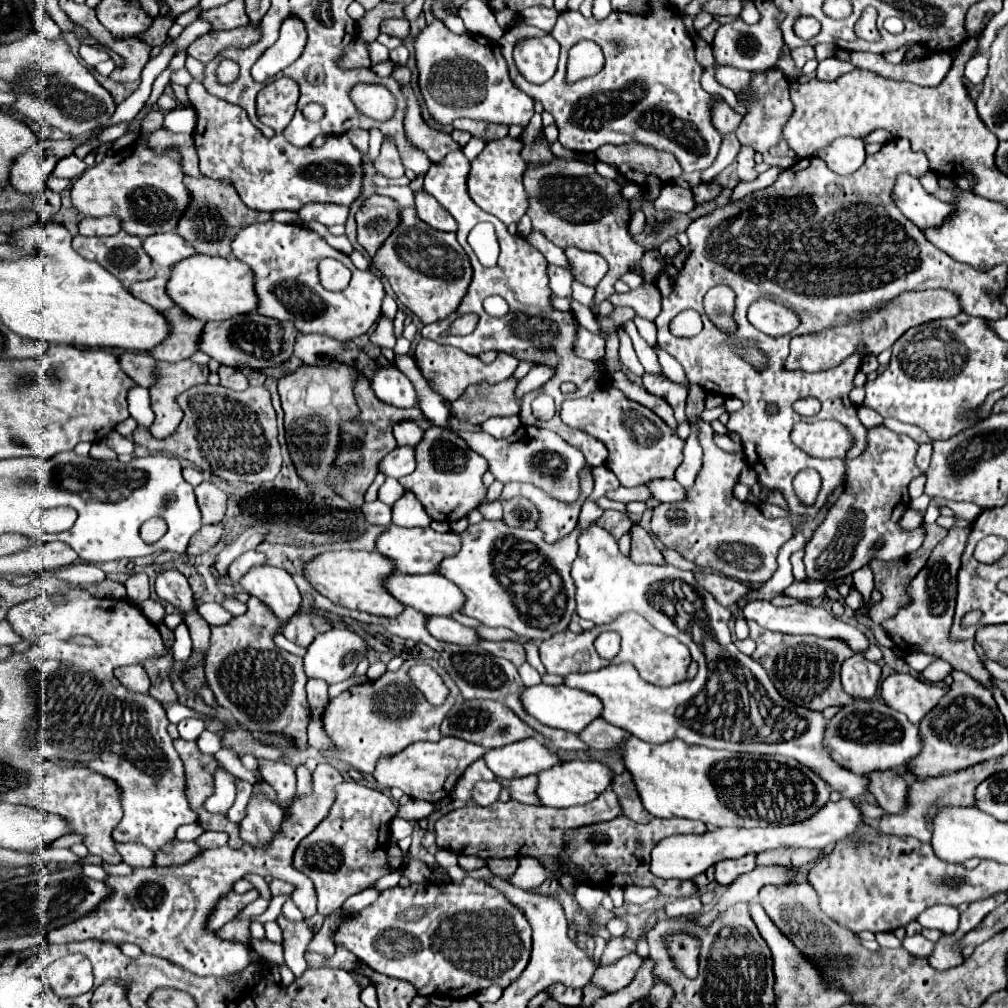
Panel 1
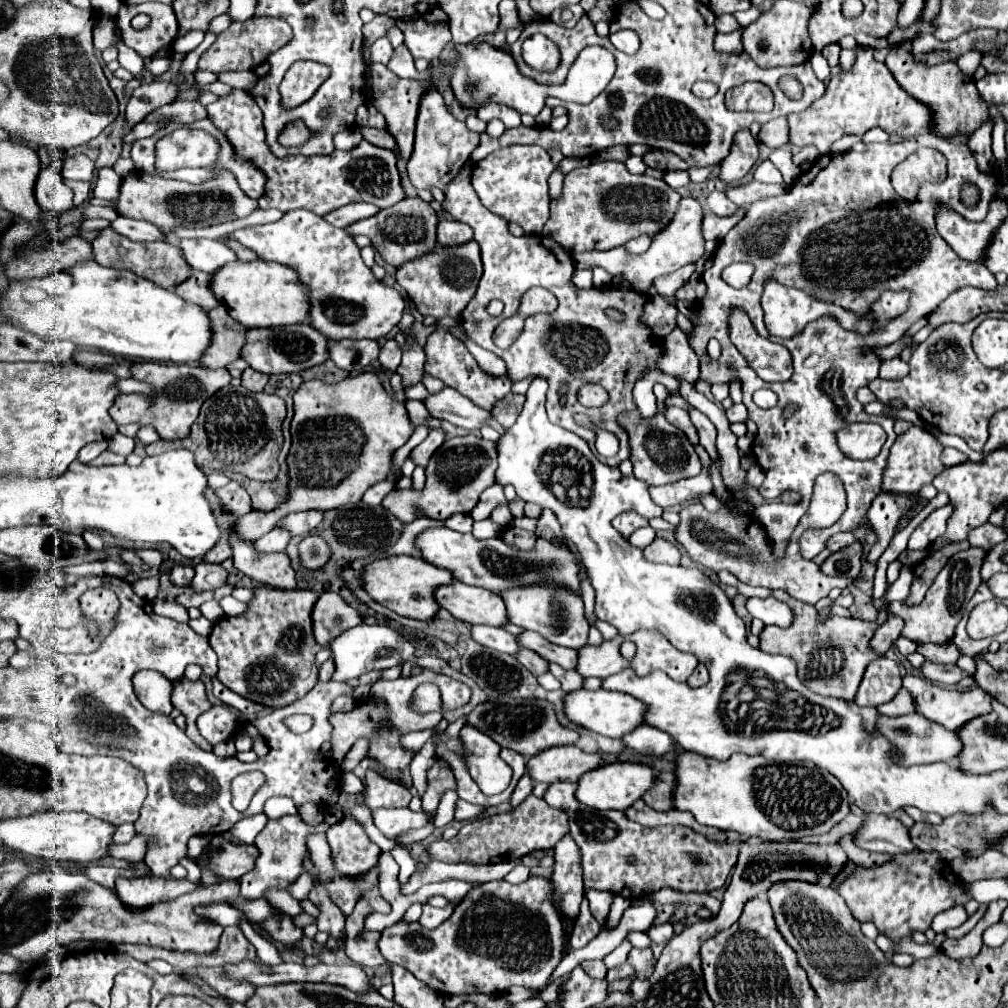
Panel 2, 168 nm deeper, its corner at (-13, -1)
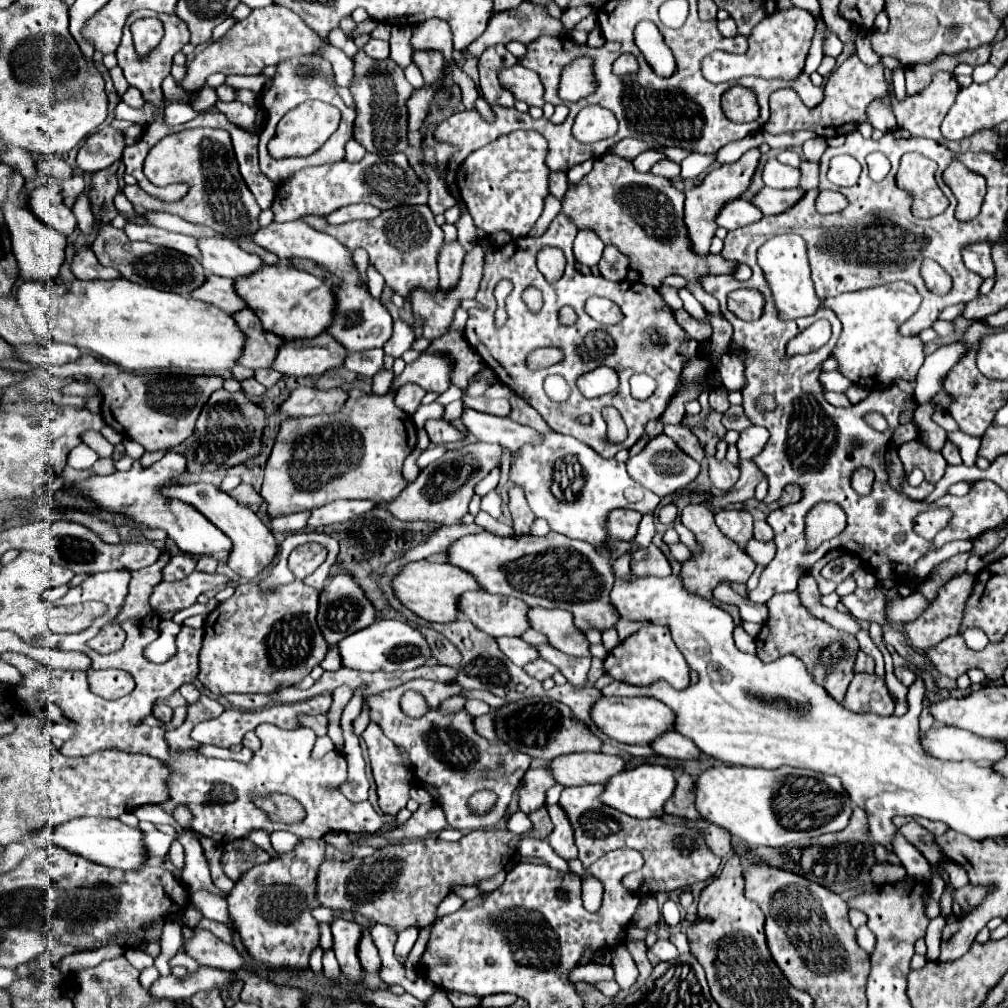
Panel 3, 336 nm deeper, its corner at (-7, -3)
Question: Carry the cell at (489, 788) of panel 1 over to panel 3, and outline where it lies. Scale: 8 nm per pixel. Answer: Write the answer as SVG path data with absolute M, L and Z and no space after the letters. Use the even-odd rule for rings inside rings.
M537 767L529 769L525 775L525 785L519 793L519 807L523 813L537 811L539 807L545 807L547 789L555 785L555 779L551 775L549 767Z

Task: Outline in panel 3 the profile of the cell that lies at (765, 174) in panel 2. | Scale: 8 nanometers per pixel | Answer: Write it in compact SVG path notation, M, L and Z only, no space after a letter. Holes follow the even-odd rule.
M769 159L763 169L763 181L767 187L773 189L797 189L801 179L799 167L783 165L777 159Z

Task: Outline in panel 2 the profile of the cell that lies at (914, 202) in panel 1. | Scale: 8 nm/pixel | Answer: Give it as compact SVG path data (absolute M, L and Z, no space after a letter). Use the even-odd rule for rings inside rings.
M993 197L989 203L989 213L983 221L967 221L957 211L949 209L947 205L937 207L935 223L941 237L951 245L951 249L967 259L967 261L981 261L983 249L989 245L989 239L993 231L1001 225L1001 221L1007 217L1007 203L1003 199Z

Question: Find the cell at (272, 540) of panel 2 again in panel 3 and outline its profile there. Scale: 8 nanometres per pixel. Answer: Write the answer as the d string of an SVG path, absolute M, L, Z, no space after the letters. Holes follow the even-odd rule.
M301 511L301 513L291 513L291 515L281 515L275 517L271 521L271 527L279 533L293 533L293 531L301 531L307 527L307 519L309 519L309 511Z

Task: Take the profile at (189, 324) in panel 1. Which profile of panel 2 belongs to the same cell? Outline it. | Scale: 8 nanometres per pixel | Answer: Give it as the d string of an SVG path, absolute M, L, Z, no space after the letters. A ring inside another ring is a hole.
M225 305L211 309L209 321L213 321L213 345L205 349L199 363L207 369L221 369L239 357L239 349L245 343L245 327L227 315Z

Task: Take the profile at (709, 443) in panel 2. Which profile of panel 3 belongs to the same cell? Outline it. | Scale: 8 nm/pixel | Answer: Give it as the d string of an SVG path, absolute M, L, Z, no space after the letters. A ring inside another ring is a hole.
M709 457L709 475L713 481L713 487L727 493L739 479L739 469L727 461L719 463L715 457Z

